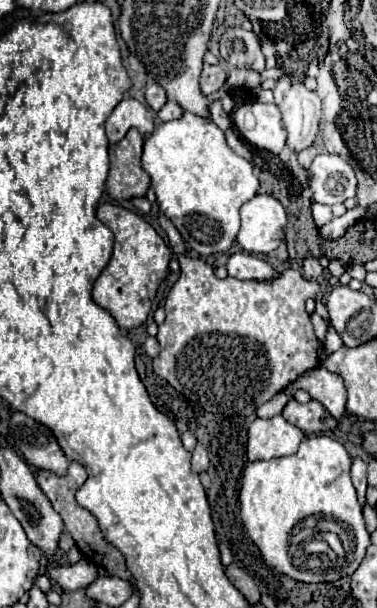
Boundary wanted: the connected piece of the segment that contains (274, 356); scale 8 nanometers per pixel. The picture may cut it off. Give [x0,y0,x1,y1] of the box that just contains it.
[154,214,320,416]

